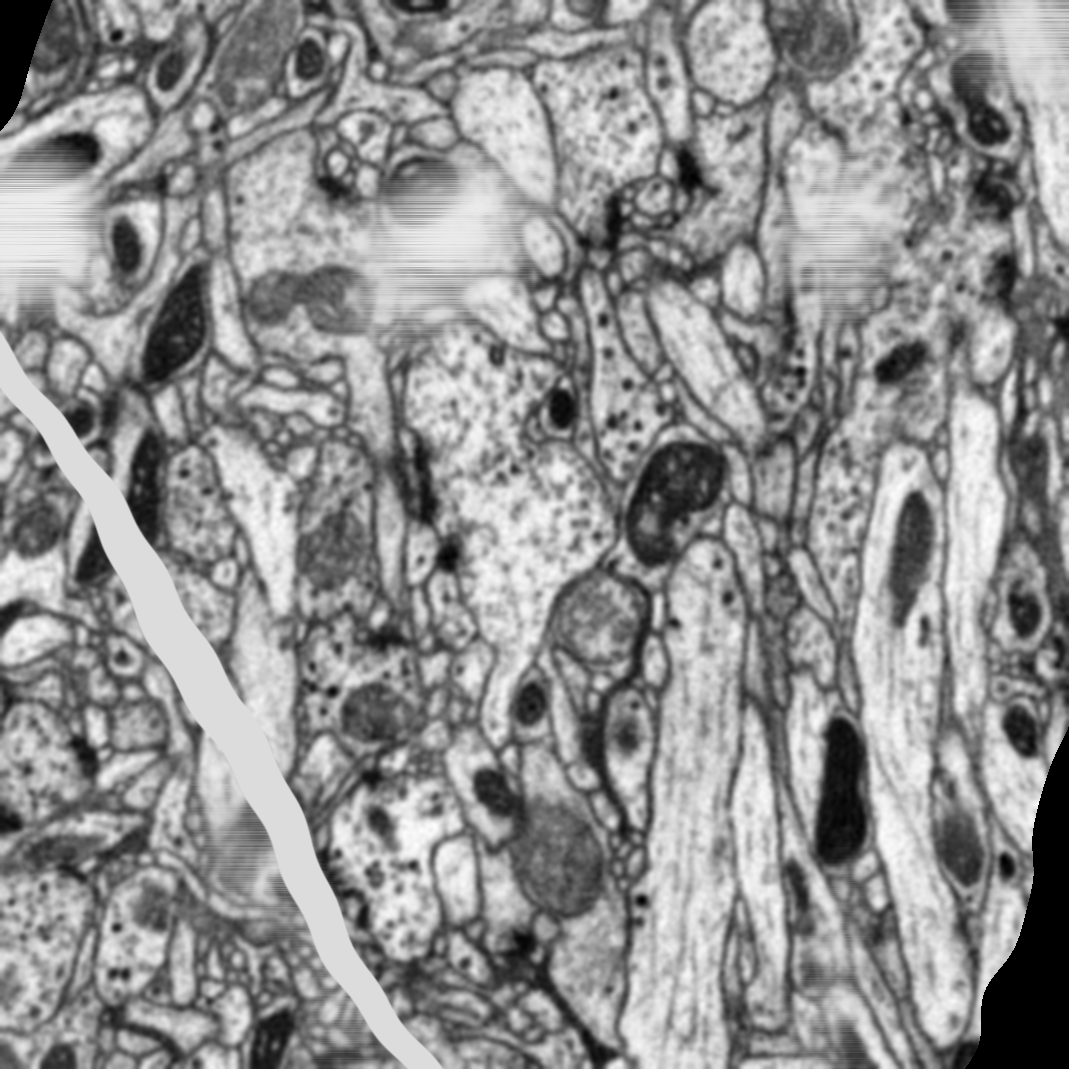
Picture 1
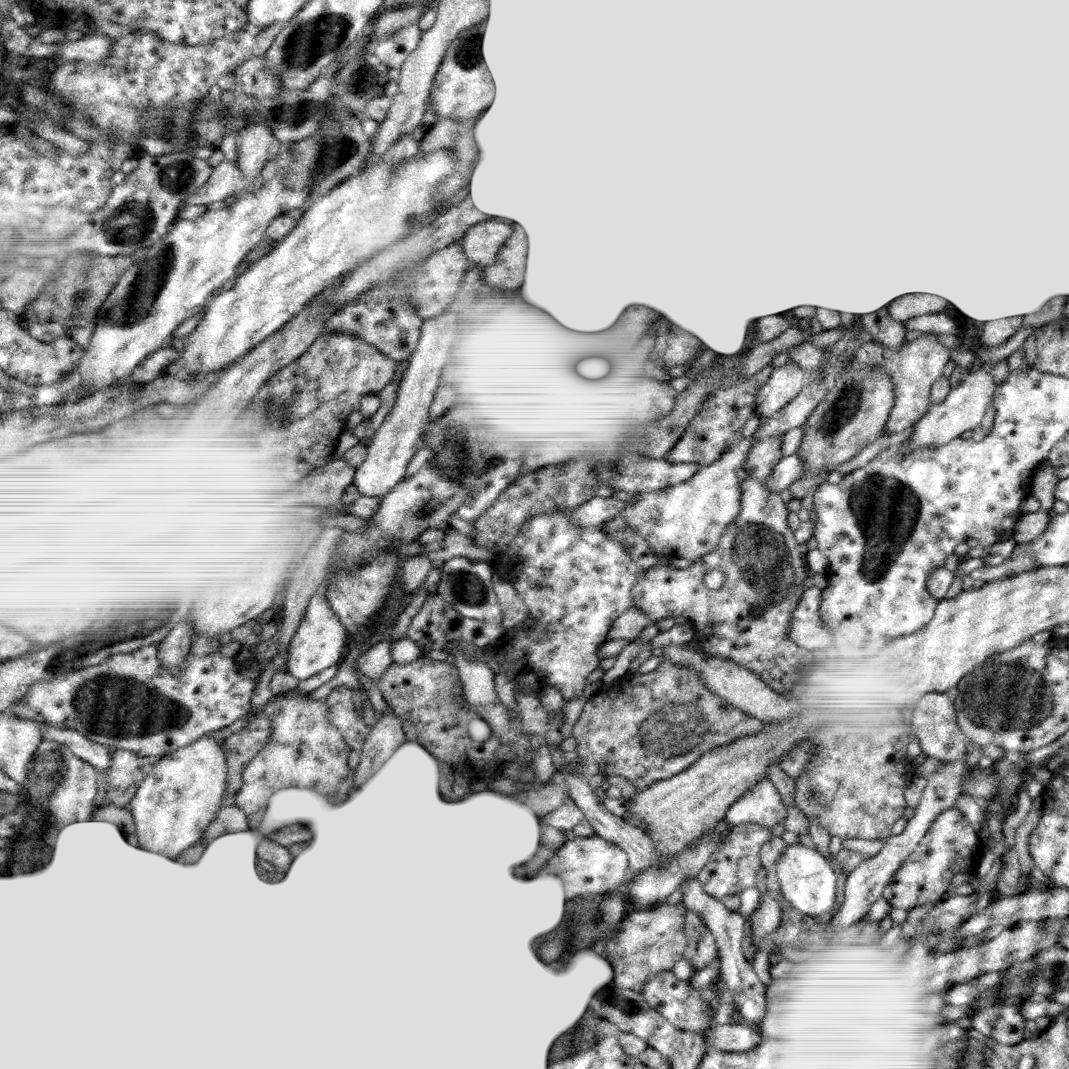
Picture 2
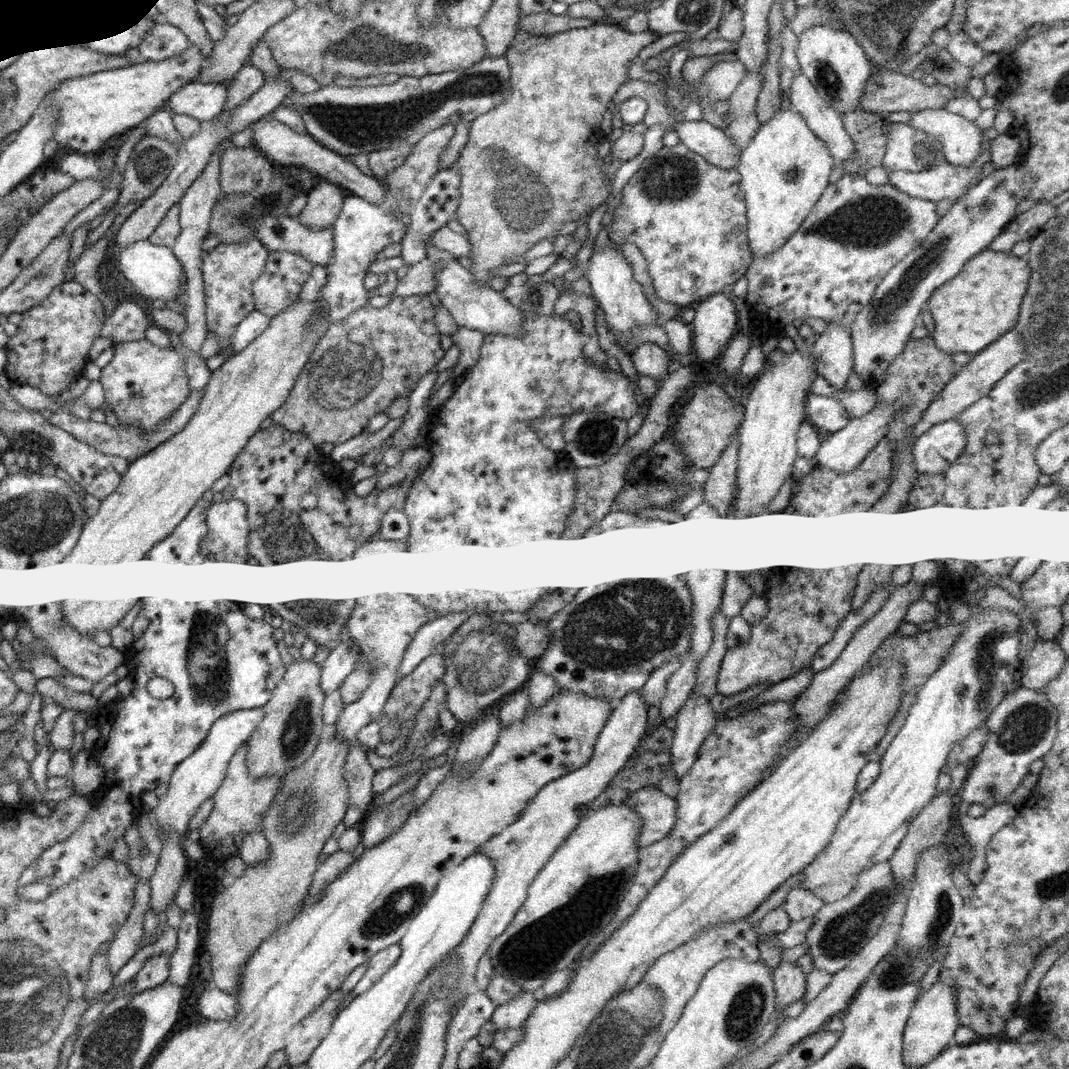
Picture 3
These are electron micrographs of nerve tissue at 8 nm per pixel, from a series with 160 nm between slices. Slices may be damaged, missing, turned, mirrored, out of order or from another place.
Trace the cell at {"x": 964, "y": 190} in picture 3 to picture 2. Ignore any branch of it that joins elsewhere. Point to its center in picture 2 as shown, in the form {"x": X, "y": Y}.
{"x": 98, "y": 755}

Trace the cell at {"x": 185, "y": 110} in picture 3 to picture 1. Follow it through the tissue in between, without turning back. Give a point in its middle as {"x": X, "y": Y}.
{"x": 2, "y": 456}

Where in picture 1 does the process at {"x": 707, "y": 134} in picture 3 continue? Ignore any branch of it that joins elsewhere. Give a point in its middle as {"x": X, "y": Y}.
{"x": 440, "y": 134}

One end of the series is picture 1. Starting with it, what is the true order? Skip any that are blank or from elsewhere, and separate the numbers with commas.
1, 3, 2

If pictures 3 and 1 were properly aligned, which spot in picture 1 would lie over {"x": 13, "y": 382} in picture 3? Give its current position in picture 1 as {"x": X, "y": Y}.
{"x": 37, "y": 812}

